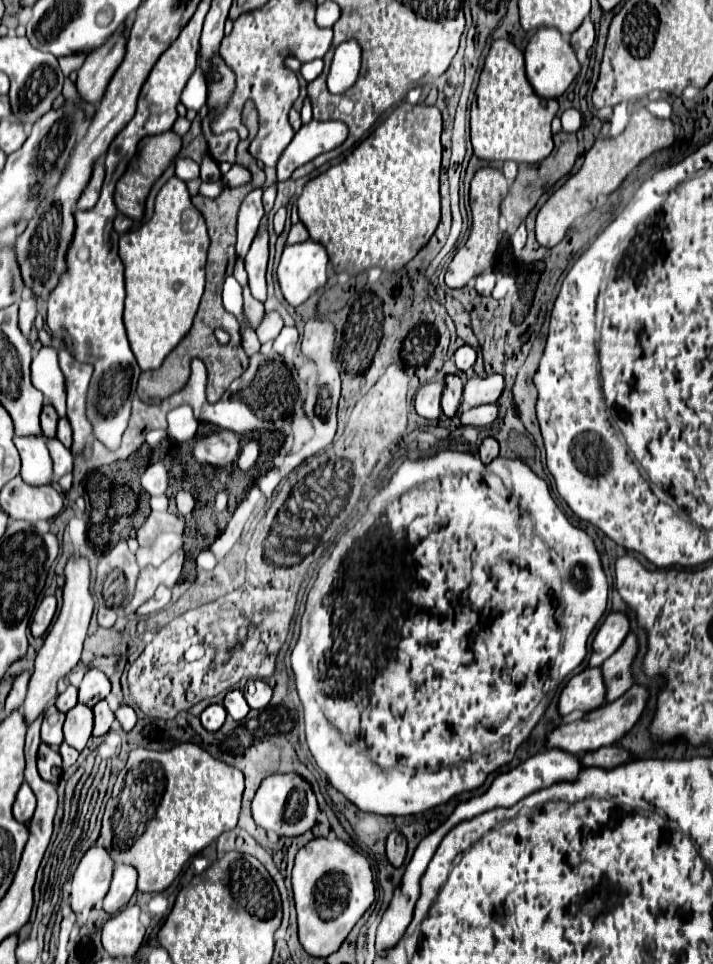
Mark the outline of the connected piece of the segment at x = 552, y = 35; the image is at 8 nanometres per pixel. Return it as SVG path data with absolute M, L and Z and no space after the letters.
M539 28L531 36L531 40L525 48L525 68L527 68L527 78L529 78L535 94L541 98L559 98L581 72L581 64L575 56L571 44L567 40L563 40L563 36L561 36L561 32L557 32L557 28Z

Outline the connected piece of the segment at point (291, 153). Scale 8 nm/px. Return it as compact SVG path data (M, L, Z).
M311 120L309 124L301 126L301 130L295 132L291 144L279 158L277 178L289 180L293 170L297 170L299 166L311 162L319 154L325 154L341 146L341 142L347 140L347 134L349 134L347 126L339 120L329 120L329 122Z

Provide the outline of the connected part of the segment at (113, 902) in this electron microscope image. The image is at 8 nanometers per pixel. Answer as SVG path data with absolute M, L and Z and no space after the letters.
M125 864L115 866L111 888L103 900L103 910L107 914L119 912L131 900L135 892L135 884L137 884L137 872L131 866L125 866Z

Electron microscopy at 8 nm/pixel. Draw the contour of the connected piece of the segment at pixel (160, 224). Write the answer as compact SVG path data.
M173 176L159 190L151 220L129 234L123 234L119 240L119 256L125 264L125 286L127 286L125 328L127 328L131 350L143 372L157 370L157 366L161 366L161 362L185 338L185 334L193 326L193 318L197 314L197 308L205 290L205 262L207 262L207 248L209 248L207 226L205 222L199 222L193 232L185 232L181 228L181 214L185 208L191 208L191 206L193 204L191 204L191 196L187 192L185 182Z

